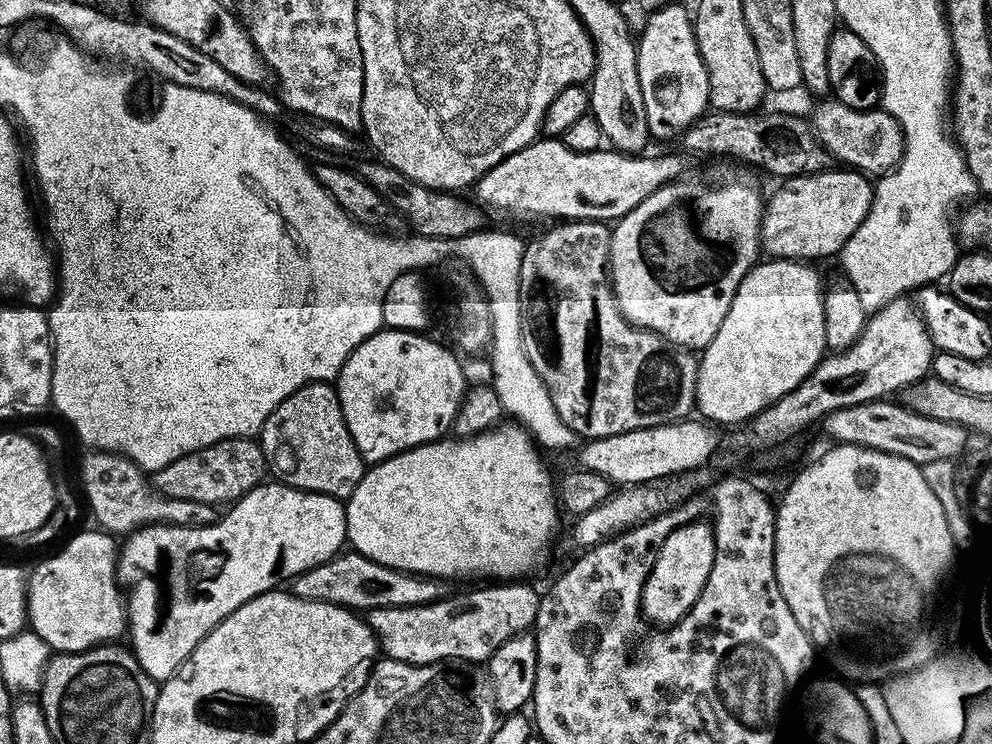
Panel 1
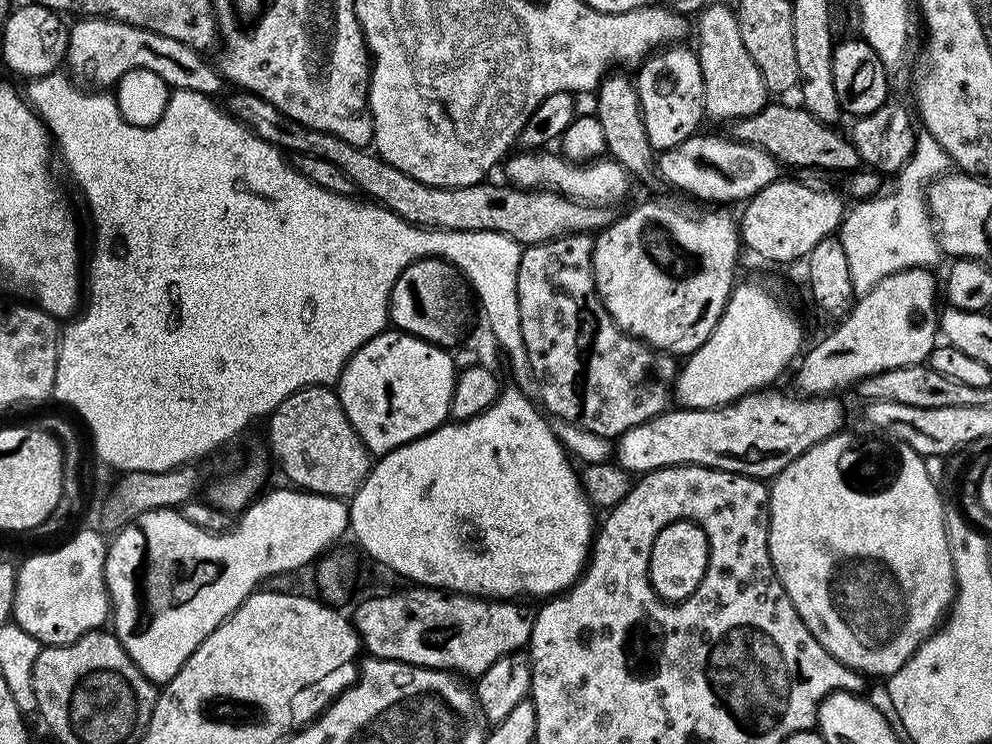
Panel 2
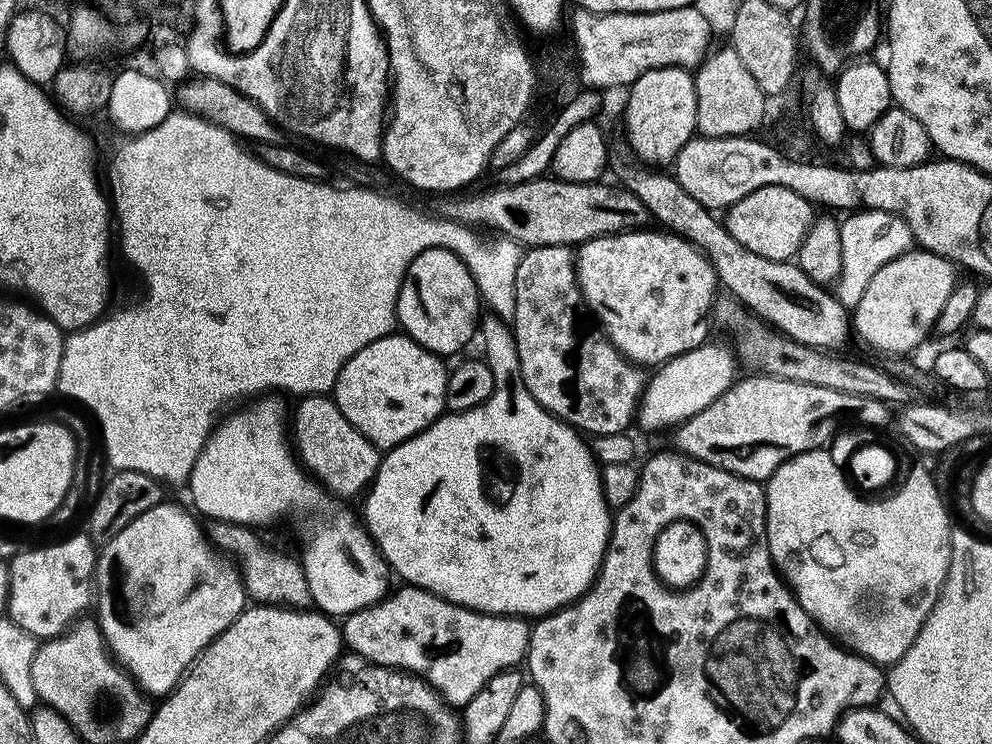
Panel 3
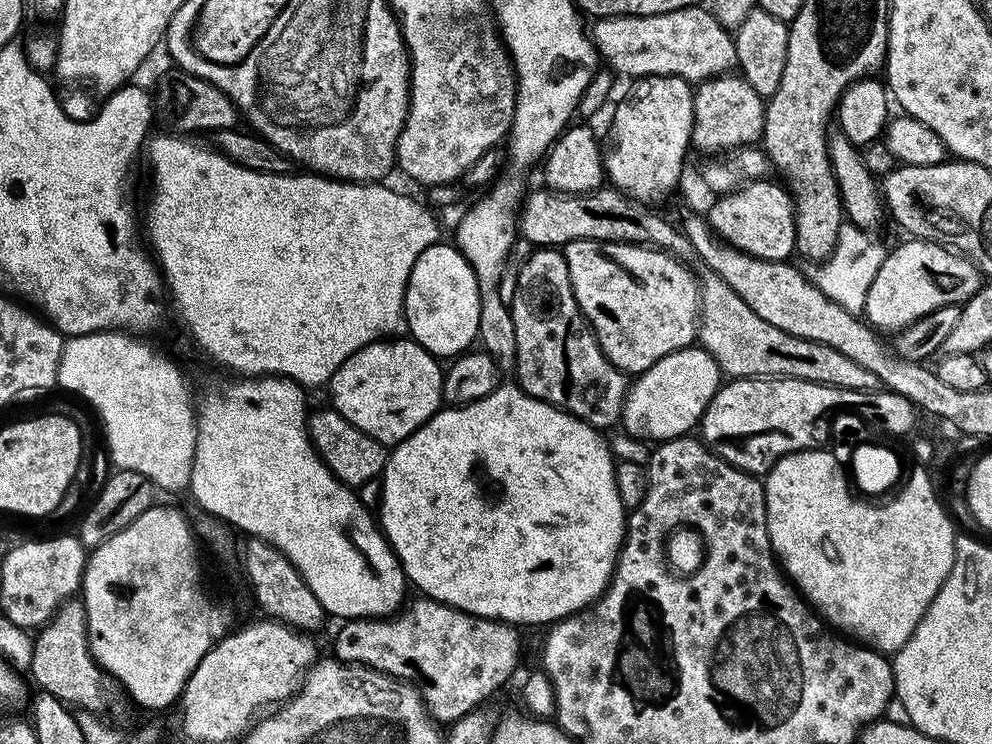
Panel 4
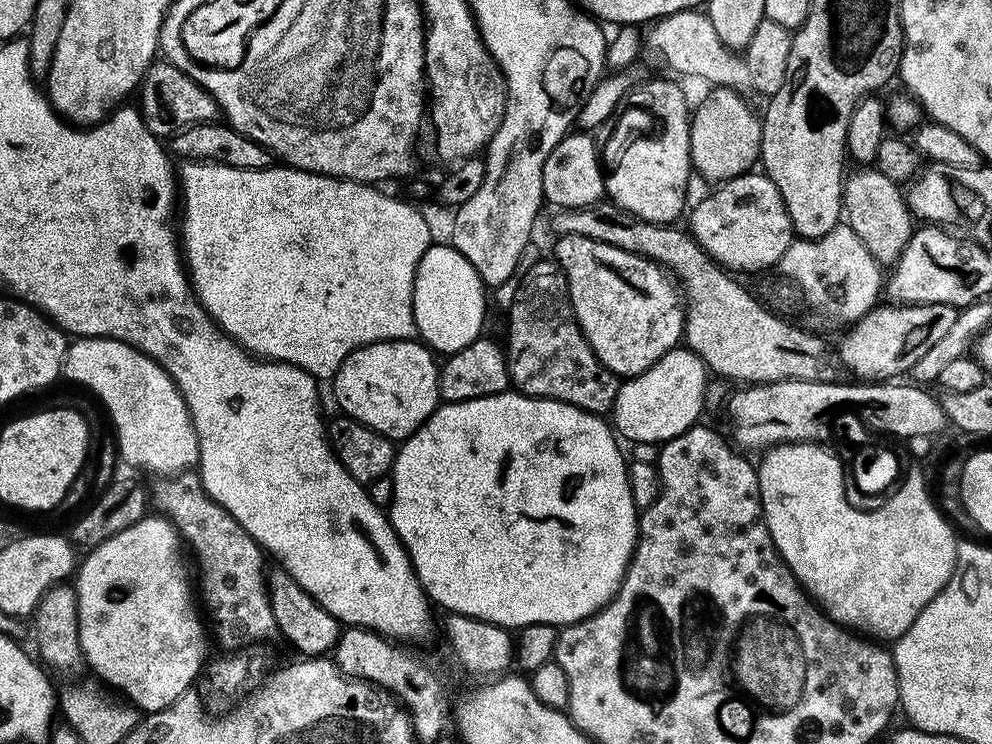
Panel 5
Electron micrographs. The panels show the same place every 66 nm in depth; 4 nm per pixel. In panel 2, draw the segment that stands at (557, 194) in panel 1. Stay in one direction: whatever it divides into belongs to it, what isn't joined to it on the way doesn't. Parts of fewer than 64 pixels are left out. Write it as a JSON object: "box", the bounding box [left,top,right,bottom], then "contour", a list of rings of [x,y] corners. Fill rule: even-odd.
{"box":[503,134,782,206],"contour":[[[703,134],[686,138],[686,142],[673,148],[663,149],[658,156],[658,172],[659,168],[660,176],[666,183],[712,206],[739,205],[782,176],[782,166],[773,156],[766,154],[766,150],[726,136]],[[537,150],[509,155],[503,165],[504,172],[512,179],[509,181],[515,187],[525,190],[559,192],[561,196],[580,200],[583,204],[616,206],[616,203],[627,194],[630,176],[616,160],[601,158],[591,162],[573,162],[553,152],[552,150]]]}

